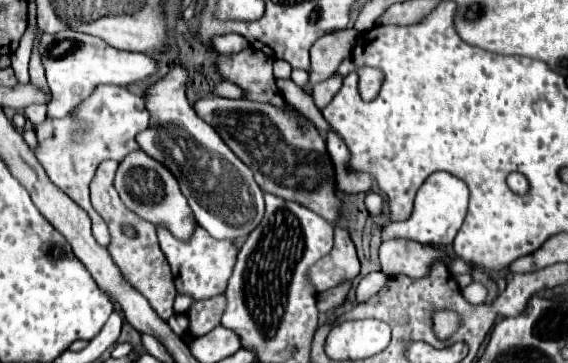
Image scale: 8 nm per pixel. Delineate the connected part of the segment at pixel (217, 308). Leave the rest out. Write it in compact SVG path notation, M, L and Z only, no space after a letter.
M225 294L195 302L195 306L191 306L191 310L187 310L191 336L203 336L203 334L211 332L215 326L219 326L225 306L227 306Z

